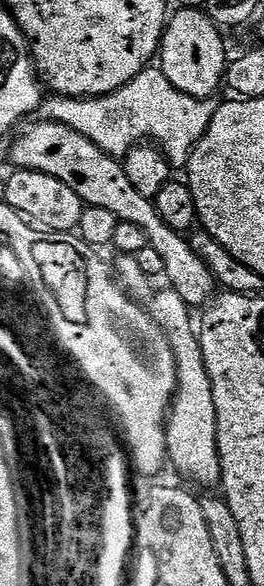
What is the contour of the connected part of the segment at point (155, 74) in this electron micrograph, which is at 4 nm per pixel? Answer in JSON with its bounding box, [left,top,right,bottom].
[49,67,219,170]

